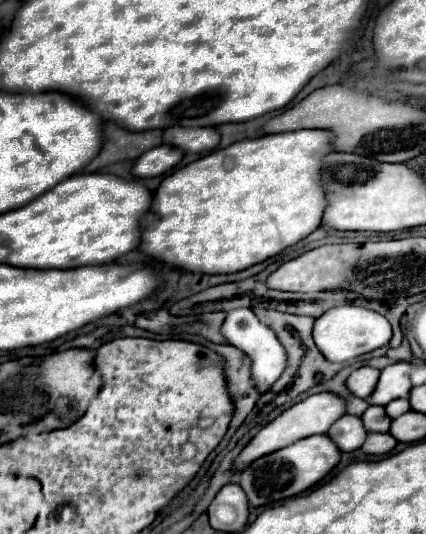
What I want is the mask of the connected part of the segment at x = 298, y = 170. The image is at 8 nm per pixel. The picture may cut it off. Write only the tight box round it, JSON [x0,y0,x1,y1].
[140,130,336,274]

